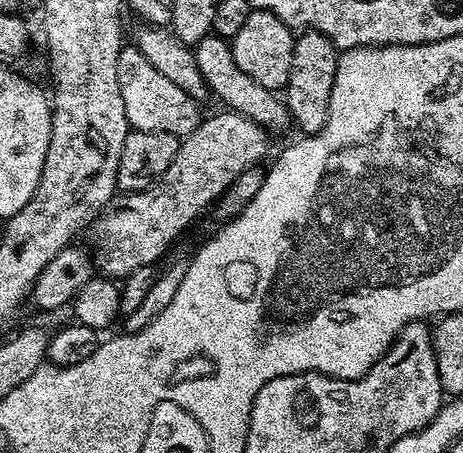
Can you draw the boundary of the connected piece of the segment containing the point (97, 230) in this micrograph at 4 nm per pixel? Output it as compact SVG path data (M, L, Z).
M221 110L215 116L203 119L179 143L176 150L176 158L172 158L172 166L163 174L166 192L162 190L151 190L148 187L148 194L138 192L138 198L132 200L130 208L119 211L116 207L109 210L103 210L93 224L88 229L90 235L89 243L96 249L96 268L101 275L107 278L125 278L132 274L132 270L140 270L140 266L149 264L157 265L158 259L165 254L170 243L205 210L206 207L213 205L218 197L225 192L226 187L230 185L235 178L248 170L249 168L261 165L262 159L266 156L266 139L268 133L252 118L244 118L244 114Z

